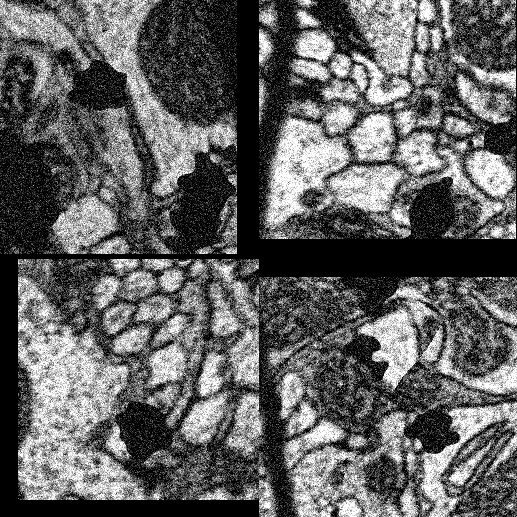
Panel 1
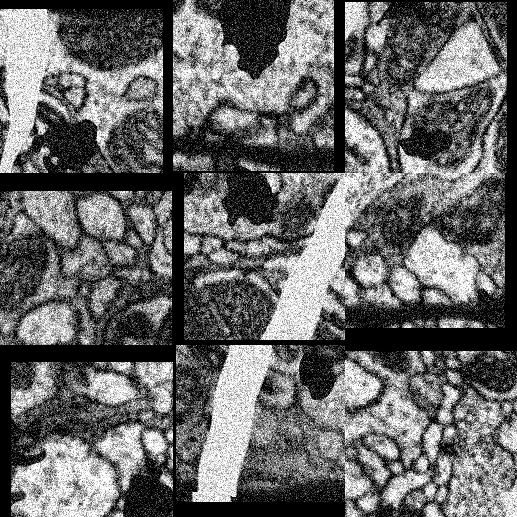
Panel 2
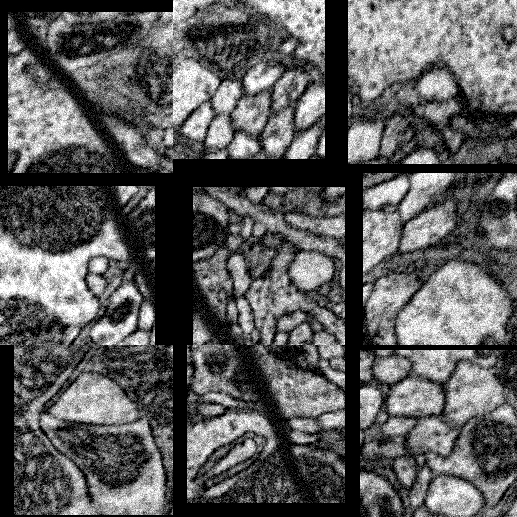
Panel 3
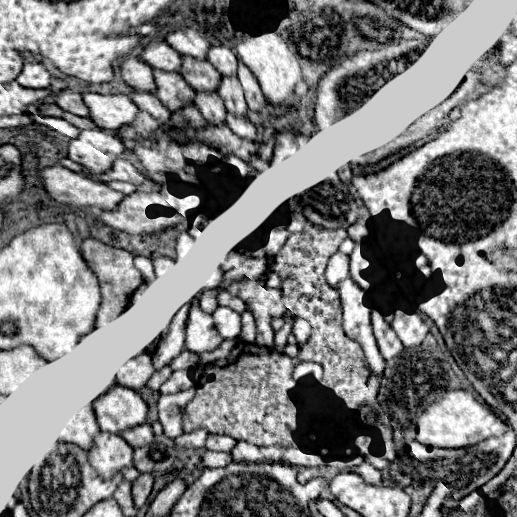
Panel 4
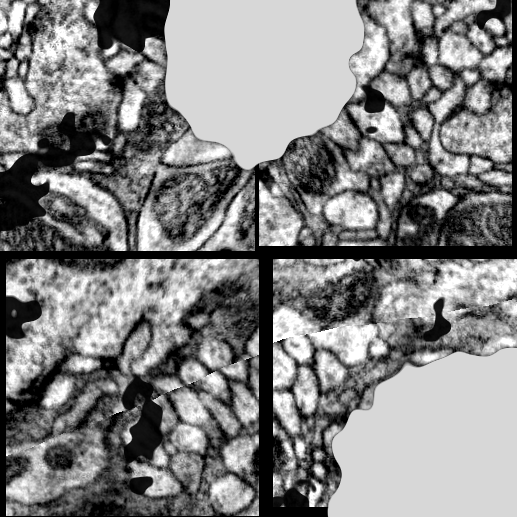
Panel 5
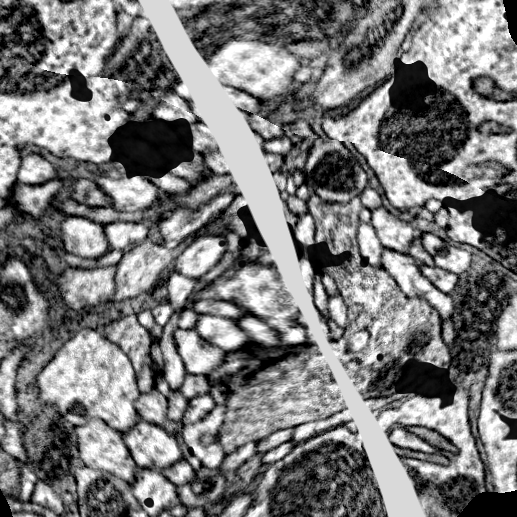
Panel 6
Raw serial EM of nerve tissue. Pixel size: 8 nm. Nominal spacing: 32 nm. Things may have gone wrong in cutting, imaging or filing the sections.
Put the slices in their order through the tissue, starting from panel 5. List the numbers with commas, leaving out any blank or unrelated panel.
5, 2, 3, 1, 6, 4

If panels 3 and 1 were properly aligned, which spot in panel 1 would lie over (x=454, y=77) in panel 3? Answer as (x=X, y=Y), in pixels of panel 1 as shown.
(x=115, y=456)

